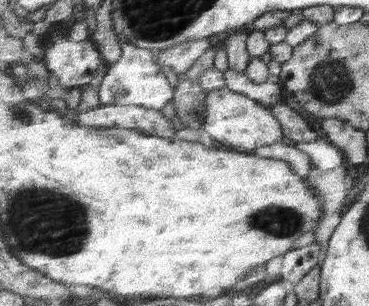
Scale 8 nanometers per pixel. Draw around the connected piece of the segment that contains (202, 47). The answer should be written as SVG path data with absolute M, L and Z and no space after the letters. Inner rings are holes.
M213 38L191 40L162 51L158 61L161 65L169 65L178 75L185 74L209 49L216 49L218 44L219 40Z

